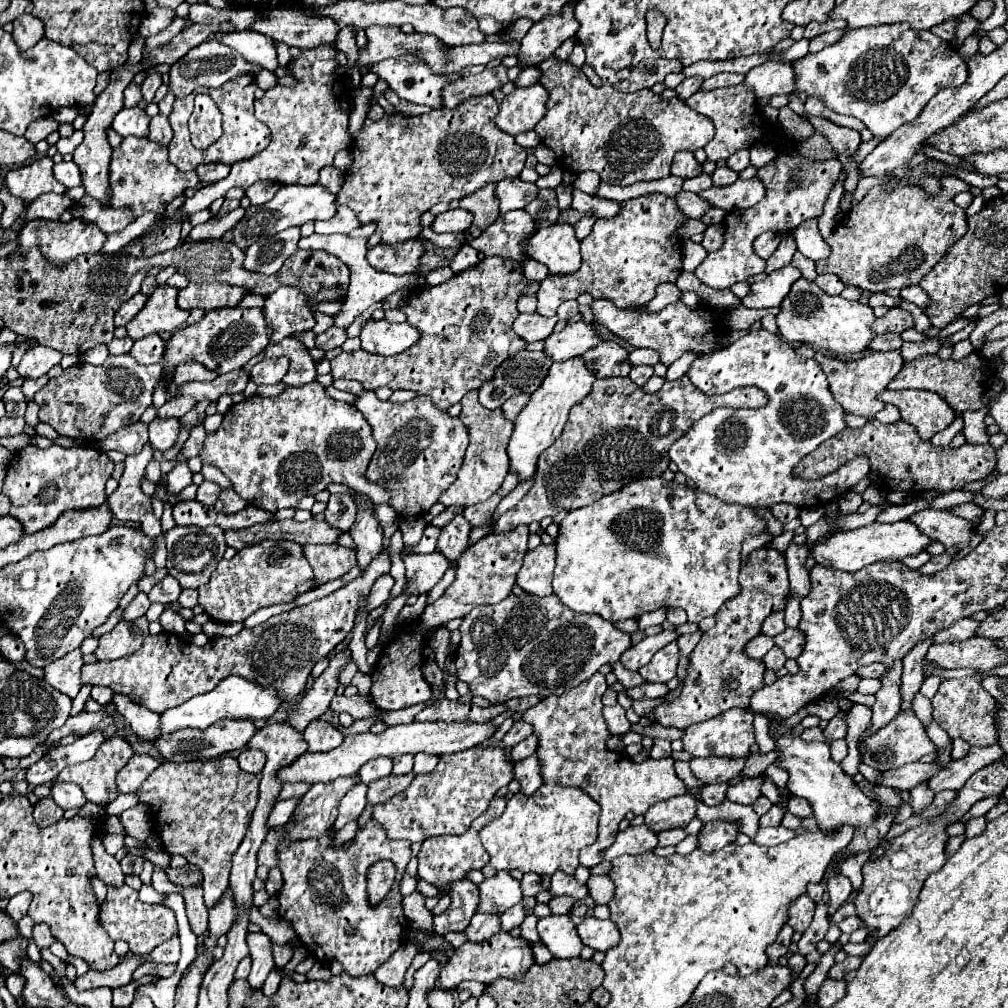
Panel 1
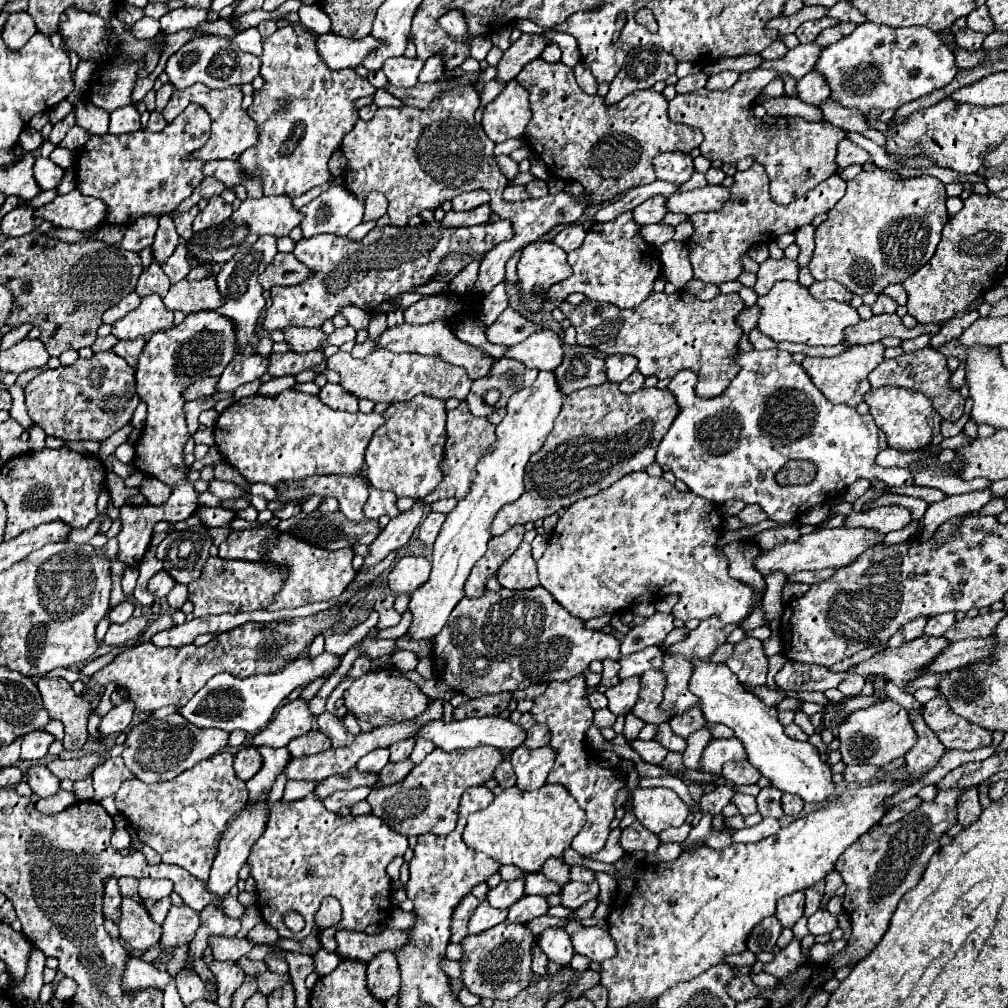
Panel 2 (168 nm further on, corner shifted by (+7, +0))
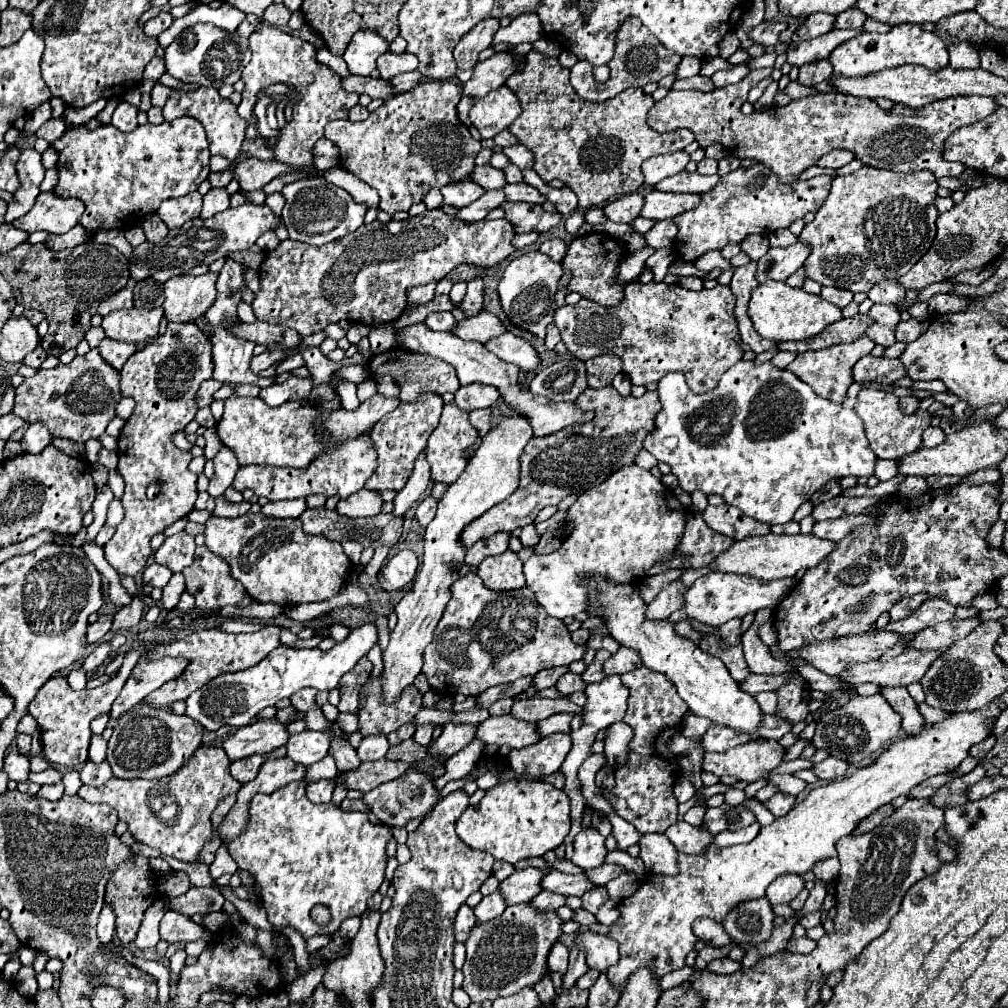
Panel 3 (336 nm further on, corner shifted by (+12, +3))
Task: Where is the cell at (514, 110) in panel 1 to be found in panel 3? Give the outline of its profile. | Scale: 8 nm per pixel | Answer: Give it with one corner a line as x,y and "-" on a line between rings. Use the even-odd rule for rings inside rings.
501,85
499,89
477,99
469,113
471,123
481,133
481,139
493,139
501,131
509,129
519,115
521,103
507,85

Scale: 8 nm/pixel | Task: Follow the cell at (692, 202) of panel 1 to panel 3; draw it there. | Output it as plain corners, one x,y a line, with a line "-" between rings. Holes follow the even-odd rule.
641,193
623,195
623,197
607,203
603,207
603,211
607,213
607,217
611,221
617,221
617,223
633,223
641,215
643,203
645,203
645,197

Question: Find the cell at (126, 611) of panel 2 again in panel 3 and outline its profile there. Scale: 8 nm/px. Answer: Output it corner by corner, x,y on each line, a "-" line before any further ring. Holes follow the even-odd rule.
109,613
99,615
99,619
93,625
89,625
89,629
87,629
87,641
97,643
99,639
103,639
111,629
111,621
113,621
113,615
109,615

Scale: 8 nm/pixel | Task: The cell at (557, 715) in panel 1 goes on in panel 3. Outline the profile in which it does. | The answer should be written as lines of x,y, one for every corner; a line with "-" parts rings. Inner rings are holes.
595,827
581,829
581,833
573,841
573,847
575,847
575,853
571,861
583,869
599,867
607,855
605,837

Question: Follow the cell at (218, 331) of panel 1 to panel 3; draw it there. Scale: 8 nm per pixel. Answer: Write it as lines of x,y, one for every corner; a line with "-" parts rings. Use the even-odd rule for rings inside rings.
169,323
167,331
159,337
155,337
151,343
147,343
143,349
135,351
129,361
121,369
121,391
125,397
135,399
135,411
127,419
121,437
119,437
119,467
117,471
125,479
125,495
121,497
123,509
125,509
125,519
117,527
115,535
111,541
107,541
105,549
105,559
109,565
115,567
117,573
123,575
135,575
145,569
145,561
151,553
149,541
155,533
161,533
167,525
175,523
177,519
185,517
195,501
197,501
197,475
187,471
189,461
193,459
189,451
181,451
173,445
171,433
185,429
189,421
193,421
197,413
197,405
193,401
195,391
199,389
201,381
213,377
213,357
211,357
211,341
209,337
199,329
197,323
-
151,481
161,481
161,493
155,499
147,499
145,489

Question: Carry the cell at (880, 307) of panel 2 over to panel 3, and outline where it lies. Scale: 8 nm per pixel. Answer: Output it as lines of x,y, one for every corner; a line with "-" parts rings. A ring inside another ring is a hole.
873,305
869,317
875,323
866,331
867,337
883,347
891,347
895,343
895,325
899,323
899,311
895,305

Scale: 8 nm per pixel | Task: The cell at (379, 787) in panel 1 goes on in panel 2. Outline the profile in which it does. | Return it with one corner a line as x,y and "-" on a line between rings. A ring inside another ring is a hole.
406,758
404,762
388,762
388,766
380,772
380,782
378,782
376,788
382,788
382,786
388,786
388,784
400,782
402,778
408,776
410,770
412,770
410,758

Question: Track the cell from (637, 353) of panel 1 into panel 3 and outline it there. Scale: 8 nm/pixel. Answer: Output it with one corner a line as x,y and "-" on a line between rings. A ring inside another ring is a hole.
599,355
585,361
587,367
587,383
589,387
605,387
613,381
615,375
621,373
621,359
615,355

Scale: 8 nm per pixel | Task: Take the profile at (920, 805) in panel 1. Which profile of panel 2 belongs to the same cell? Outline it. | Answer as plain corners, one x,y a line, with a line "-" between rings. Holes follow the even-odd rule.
922,710
912,712
910,722
918,734
918,742
916,742
916,748
912,748
906,754
906,764
908,764
908,770
914,774
912,778
920,780
928,770
932,770
938,764
938,760
946,752
946,748
938,742
936,734
926,726
926,722
922,718

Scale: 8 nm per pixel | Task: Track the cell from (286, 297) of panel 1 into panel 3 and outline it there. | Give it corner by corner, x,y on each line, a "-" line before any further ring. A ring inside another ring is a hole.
431,209
425,215
409,217
405,221
373,221
369,225
361,225
357,231
345,235
343,239
331,241
321,247
303,245
287,239
281,241
277,249
265,253
265,261
259,269
261,291
255,295
253,313
259,321
291,327
299,331
299,335
303,337
319,333
329,323
337,323
339,319
349,319
353,323
357,321
367,327
377,327
379,323
395,321
405,311
409,289
427,285
431,281
439,281
461,263
491,267
507,259
515,251
515,247
511,245
513,235
513,225
507,219
483,219
475,223
465,223
457,221
451,215
445,215
441,209

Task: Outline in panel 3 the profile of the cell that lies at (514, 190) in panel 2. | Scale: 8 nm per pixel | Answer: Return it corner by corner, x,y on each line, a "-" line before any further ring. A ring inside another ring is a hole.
507,183
503,187
503,191
509,201
527,201
527,203
543,203
545,201
545,197
527,183
515,183
515,185

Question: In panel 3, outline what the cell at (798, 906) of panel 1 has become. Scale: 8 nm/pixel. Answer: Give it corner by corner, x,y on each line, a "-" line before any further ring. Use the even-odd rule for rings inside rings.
781,875
767,887
767,899
771,905
789,905
803,887
805,883
799,875

